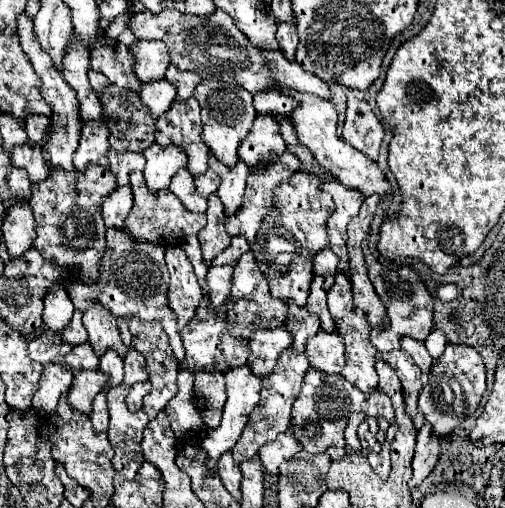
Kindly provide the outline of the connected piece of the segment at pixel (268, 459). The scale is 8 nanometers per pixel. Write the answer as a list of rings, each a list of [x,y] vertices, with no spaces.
[[[292,428],[284,434],[280,434],[274,442],[268,442],[260,448],[260,460],[266,472],[278,474],[278,466],[286,460],[290,460],[296,452],[302,450],[302,444],[296,440]]]

